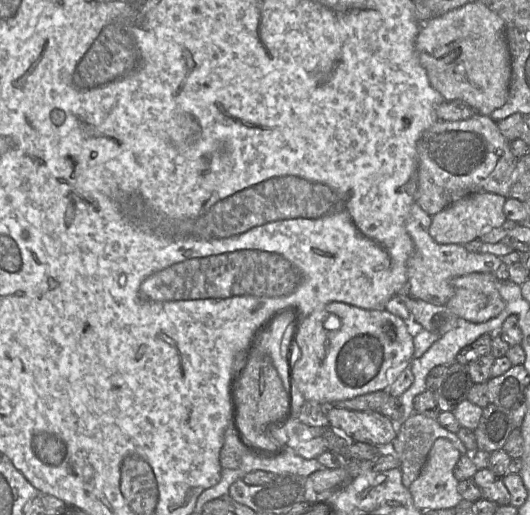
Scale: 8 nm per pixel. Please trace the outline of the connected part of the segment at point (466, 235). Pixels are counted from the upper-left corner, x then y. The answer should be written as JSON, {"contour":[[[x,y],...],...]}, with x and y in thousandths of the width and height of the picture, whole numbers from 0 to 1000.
{"contour":[[[925,373],[885,377],[817,417],[809,454],[828,474],[875,476],[906,462],[913,452],[943,441],[955,429],[949,410],[955,386],[951,381]]]}

